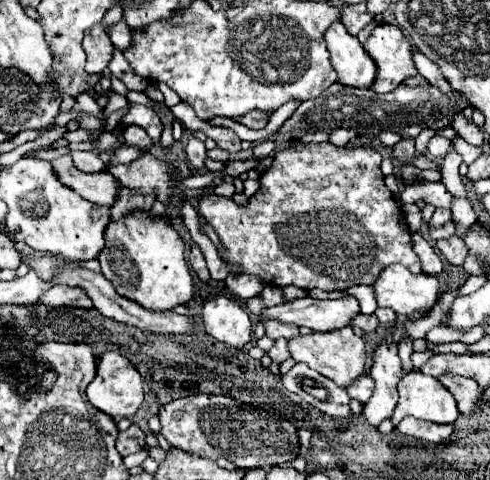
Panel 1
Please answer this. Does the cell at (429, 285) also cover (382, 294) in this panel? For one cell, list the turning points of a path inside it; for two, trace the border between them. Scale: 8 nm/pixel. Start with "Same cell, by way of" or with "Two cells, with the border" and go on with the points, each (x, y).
Same cell, by way of (399, 293)

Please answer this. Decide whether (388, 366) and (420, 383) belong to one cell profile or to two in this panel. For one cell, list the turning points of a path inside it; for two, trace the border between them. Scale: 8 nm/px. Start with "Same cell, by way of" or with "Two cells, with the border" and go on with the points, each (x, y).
Two cells, with the border (392, 417), (394, 410), (396, 409), (396, 404), (399, 400), (399, 392), (397, 389), (397, 385), (398, 382), (405, 376), (405, 373)

